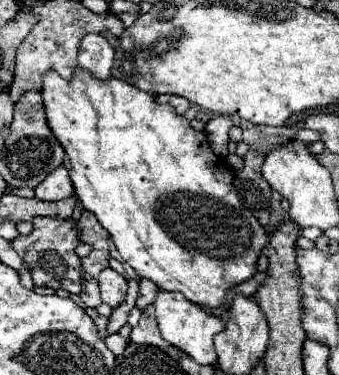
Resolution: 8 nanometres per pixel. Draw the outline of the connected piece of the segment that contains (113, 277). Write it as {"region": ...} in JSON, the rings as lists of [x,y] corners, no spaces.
{"region":[[[103,269],[99,275],[99,289],[101,289],[101,303],[107,303],[111,309],[117,309],[125,301],[127,281],[113,269]]]}

